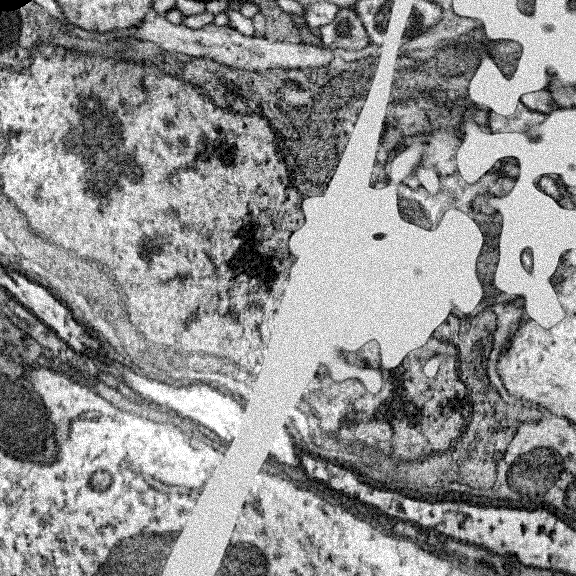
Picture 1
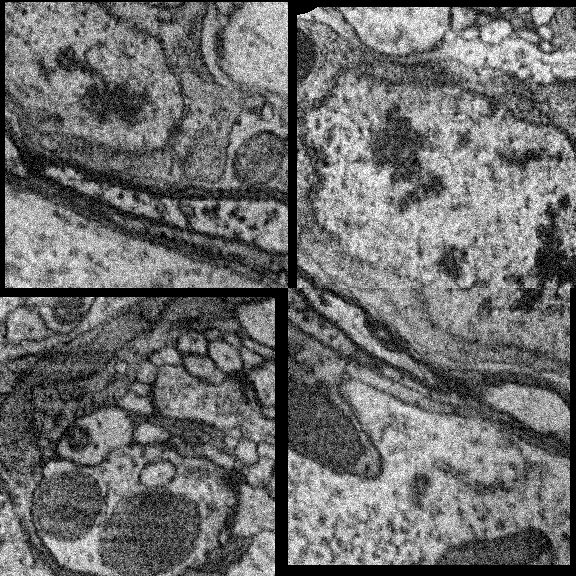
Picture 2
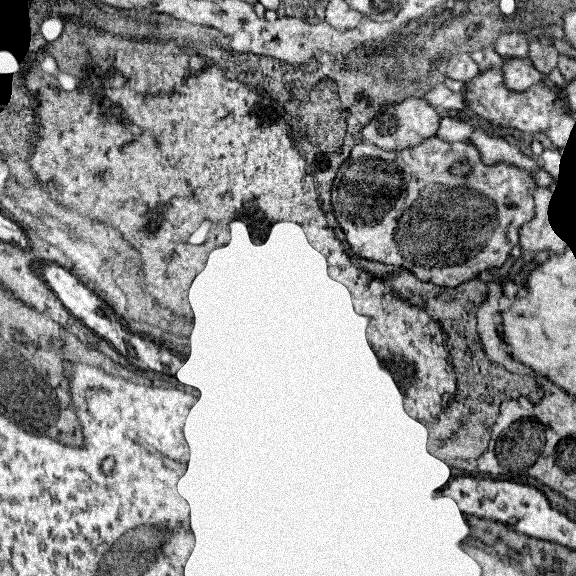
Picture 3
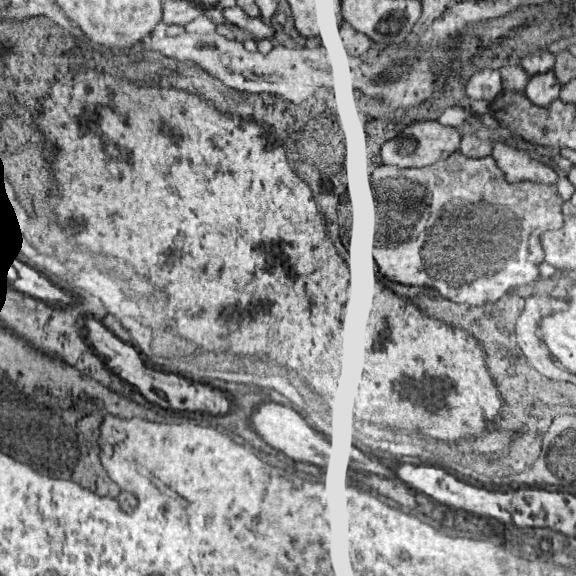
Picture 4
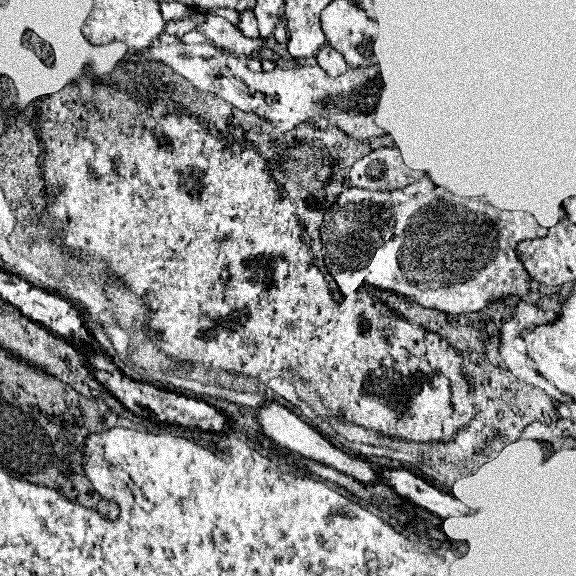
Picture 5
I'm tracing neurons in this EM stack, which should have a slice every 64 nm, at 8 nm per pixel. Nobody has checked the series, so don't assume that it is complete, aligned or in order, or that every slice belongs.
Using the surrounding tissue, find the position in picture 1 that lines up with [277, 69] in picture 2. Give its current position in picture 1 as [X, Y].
[563, 388]

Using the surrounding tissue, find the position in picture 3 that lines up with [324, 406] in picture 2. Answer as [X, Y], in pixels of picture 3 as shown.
[26, 366]

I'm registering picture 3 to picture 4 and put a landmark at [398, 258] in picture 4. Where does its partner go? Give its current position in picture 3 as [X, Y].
[368, 238]

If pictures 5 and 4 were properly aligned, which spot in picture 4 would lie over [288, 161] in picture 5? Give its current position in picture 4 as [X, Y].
[297, 144]

